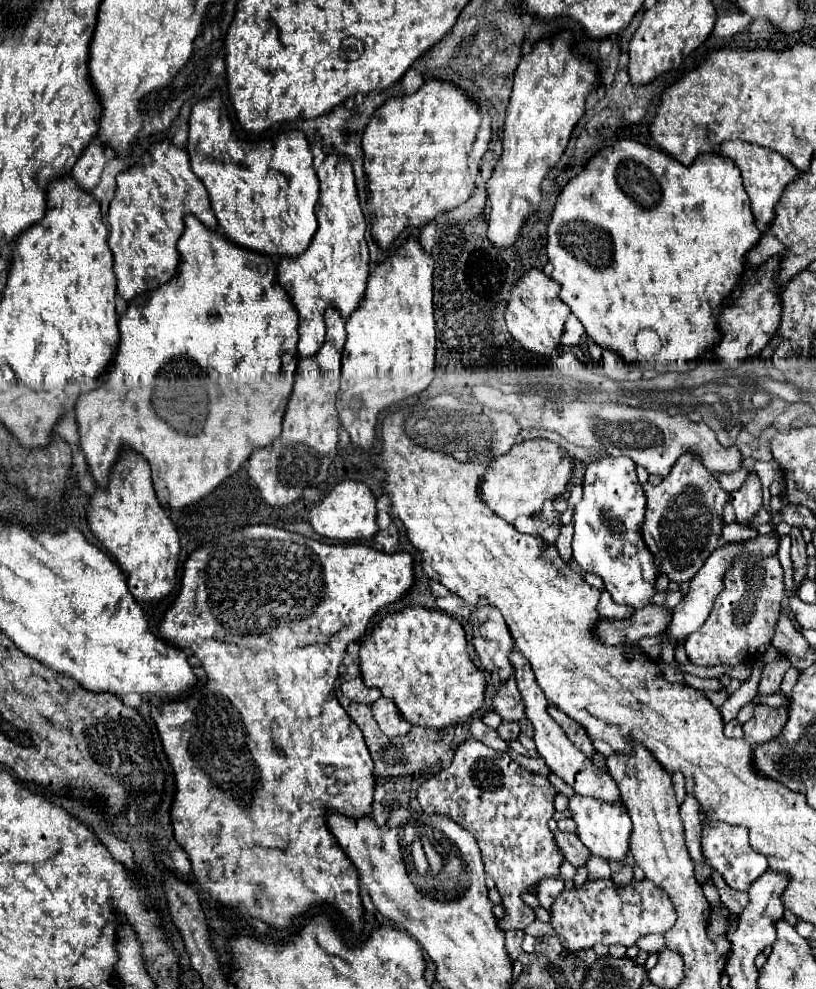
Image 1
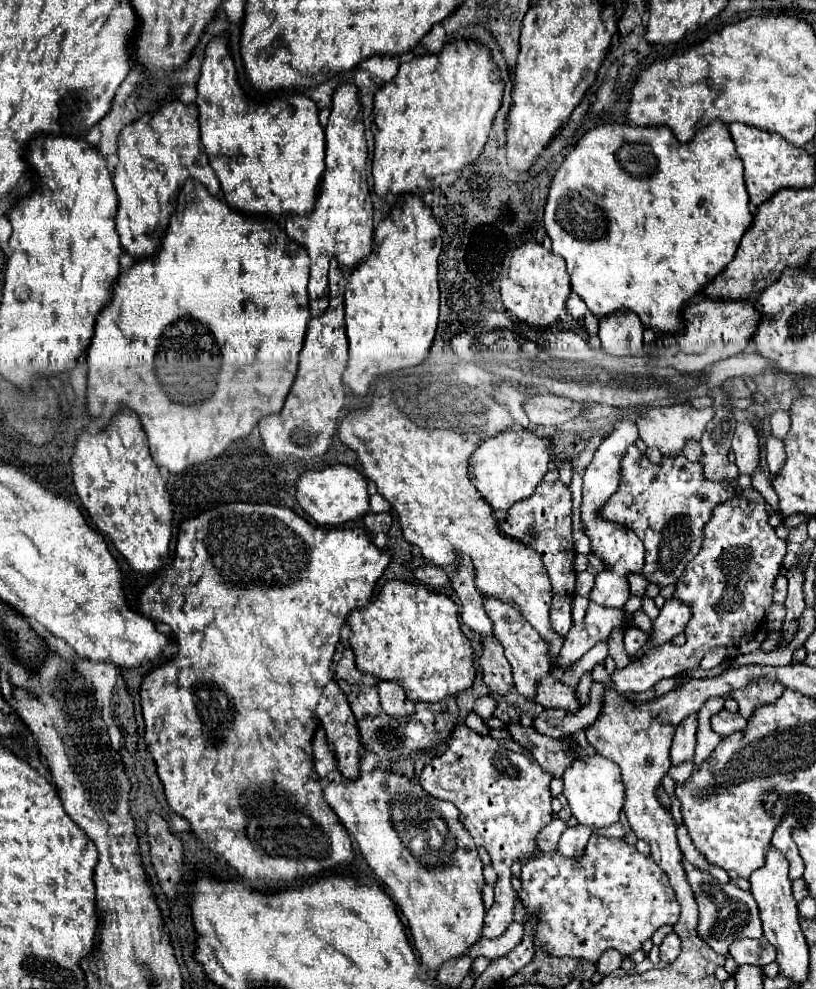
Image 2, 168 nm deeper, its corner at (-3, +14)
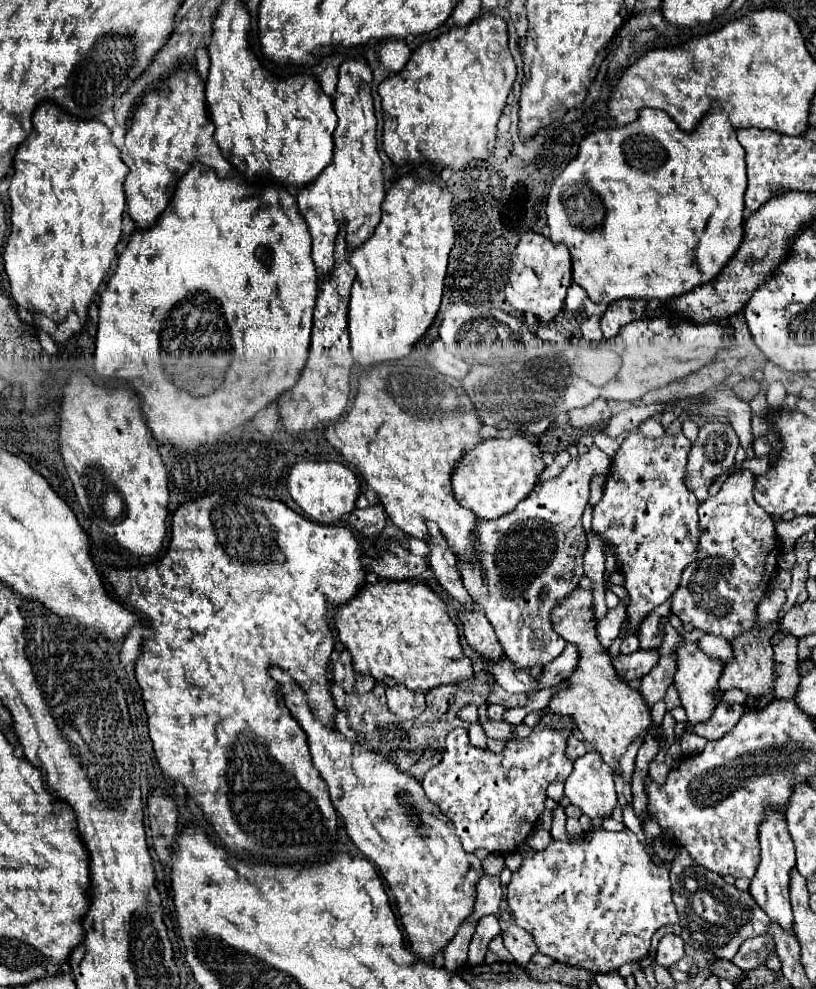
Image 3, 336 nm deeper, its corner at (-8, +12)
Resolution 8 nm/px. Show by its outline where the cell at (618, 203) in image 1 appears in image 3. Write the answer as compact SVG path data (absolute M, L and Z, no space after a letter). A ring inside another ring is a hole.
M641 109L639 119L625 127L615 129L601 129L591 133L587 139L581 141L577 157L563 169L563 173L553 181L549 197L547 197L547 225L551 229L551 241L563 243L571 257L573 257L573 281L581 285L593 303L613 303L619 299L659 299L671 301L687 291L709 283L721 271L721 267L735 255L743 239L743 223L745 223L745 191L747 191L747 175L745 175L745 149L735 137L735 129L729 121L725 111L711 111L701 119L693 133L685 133L677 127L677 123L659 109Z

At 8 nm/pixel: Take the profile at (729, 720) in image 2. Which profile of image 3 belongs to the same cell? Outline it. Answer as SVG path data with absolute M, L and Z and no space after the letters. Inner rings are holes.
M719 703L713 711L713 715L709 717L709 721L705 725L697 725L693 729L693 733L709 739L709 741L717 741L721 739L727 731L731 731L737 721L741 719L741 715L745 713L745 705L727 705L727 703Z

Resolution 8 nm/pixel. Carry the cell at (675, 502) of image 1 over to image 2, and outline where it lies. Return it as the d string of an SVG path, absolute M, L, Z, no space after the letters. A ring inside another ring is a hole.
M630 445L620 461L622 479L620 489L600 509L606 521L624 525L634 531L644 543L646 557L642 577L660 587L672 585L680 579L686 563L700 551L704 539L704 525L718 503L724 503L734 493L734 483L708 481L698 463L686 457L662 457L660 463L652 463L636 445Z

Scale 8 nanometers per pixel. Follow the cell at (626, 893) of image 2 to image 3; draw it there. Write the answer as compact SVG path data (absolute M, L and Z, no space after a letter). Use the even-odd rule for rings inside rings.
M597 829L589 841L553 841L545 851L523 859L507 885L507 901L515 923L533 935L539 953L591 973L617 971L623 963L645 959L653 933L663 925L679 923L671 899L669 871L651 861L637 835L629 829L619 833Z

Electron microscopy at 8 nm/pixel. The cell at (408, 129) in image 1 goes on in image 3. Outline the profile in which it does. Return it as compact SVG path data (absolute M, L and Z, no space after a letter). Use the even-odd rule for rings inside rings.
M483 13L467 27L451 29L449 33L423 43L413 51L405 69L387 77L379 85L383 111L391 123L383 127L383 149L397 165L431 165L437 169L451 169L453 173L473 159L487 159L495 145L495 127L503 113L507 95L515 83L517 69L507 47L507 25L501 17Z

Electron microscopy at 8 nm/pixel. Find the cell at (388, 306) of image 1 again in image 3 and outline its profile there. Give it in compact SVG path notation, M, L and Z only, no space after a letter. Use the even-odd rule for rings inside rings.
M417 167L409 175L395 181L381 205L381 211L383 217L373 237L367 239L365 245L351 251L349 257L357 271L349 301L351 353L355 363L361 367L403 359L425 337L441 305L445 271L455 237L451 223L451 193L449 189L443 189L443 181L431 167Z

